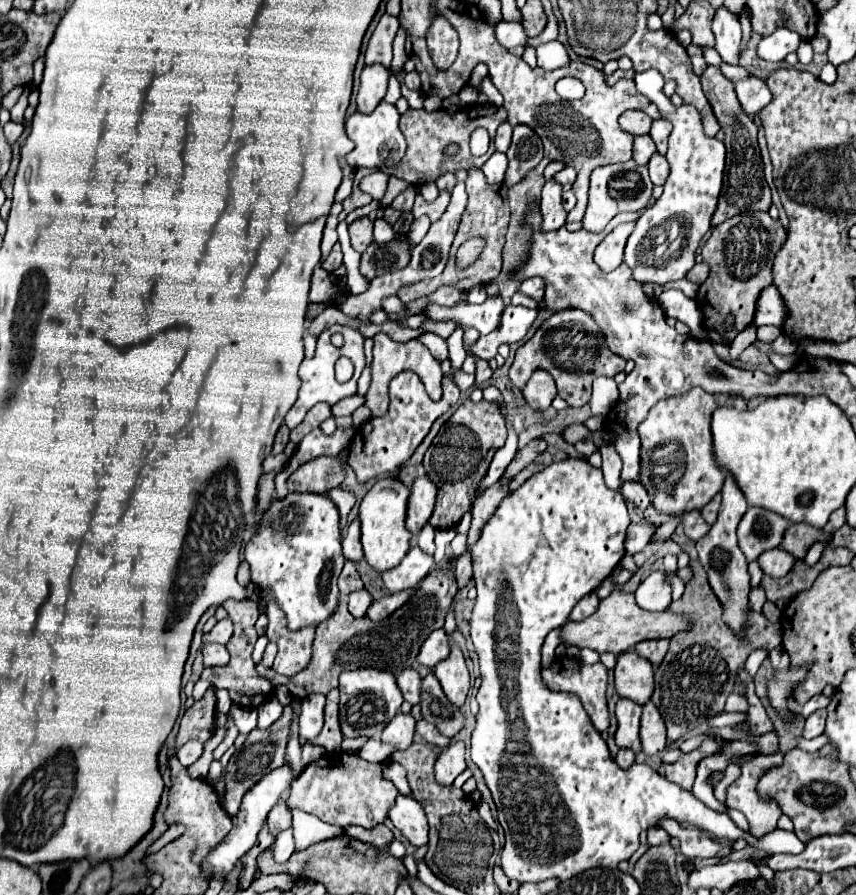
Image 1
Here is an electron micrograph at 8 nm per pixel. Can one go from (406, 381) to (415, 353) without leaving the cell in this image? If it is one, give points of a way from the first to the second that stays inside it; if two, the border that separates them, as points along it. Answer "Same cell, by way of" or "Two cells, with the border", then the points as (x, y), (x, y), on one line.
Two cells, with the border (385, 415), (389, 403), (388, 387), (390, 381), (399, 372), (405, 370), (416, 372), (422, 378), (427, 394), (436, 401), (442, 398), (444, 375)

